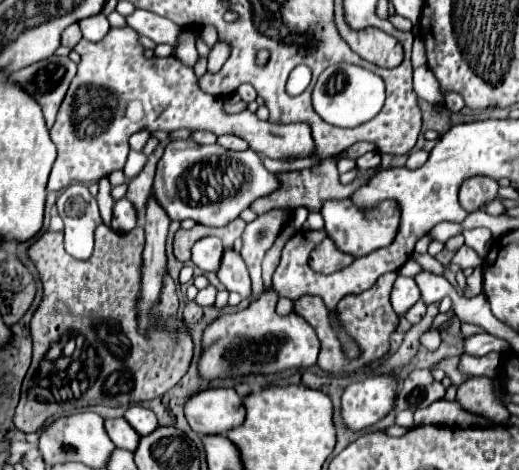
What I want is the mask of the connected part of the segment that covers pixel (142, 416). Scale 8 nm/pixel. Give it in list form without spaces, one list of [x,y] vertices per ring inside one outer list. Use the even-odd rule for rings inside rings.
[[[132,405],[128,407],[128,411],[124,413],[124,419],[130,423],[130,427],[138,433],[138,435],[148,435],[158,427],[156,415],[140,405]]]

